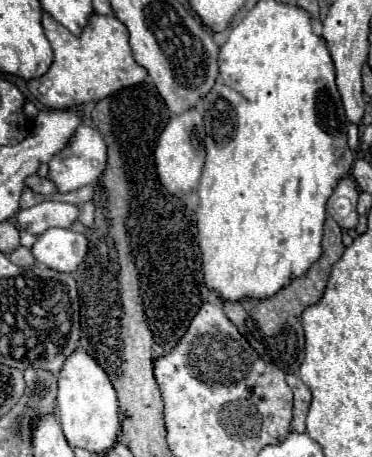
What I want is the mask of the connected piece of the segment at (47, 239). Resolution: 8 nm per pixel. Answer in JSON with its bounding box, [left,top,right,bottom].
[30,227,88,273]

